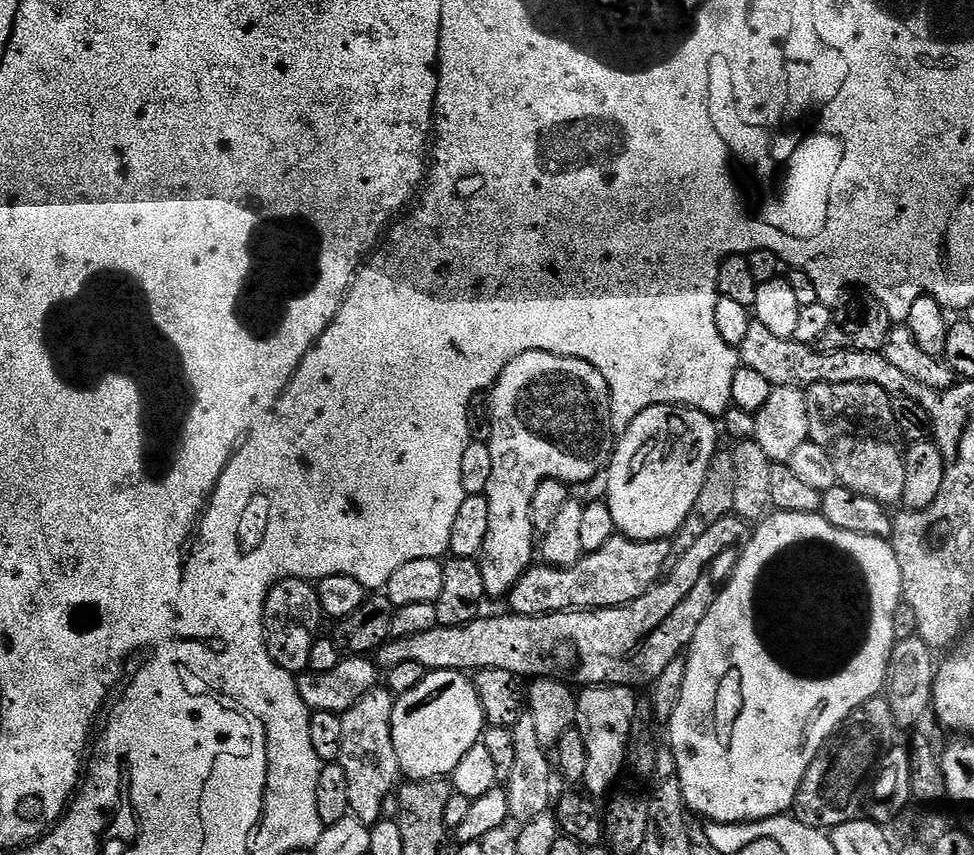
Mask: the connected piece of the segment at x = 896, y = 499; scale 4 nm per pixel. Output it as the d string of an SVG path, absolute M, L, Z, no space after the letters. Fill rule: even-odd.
M816 384L807 389L808 438L833 459L839 483L885 506L899 505L906 494L905 441L894 422L892 396L873 384Z

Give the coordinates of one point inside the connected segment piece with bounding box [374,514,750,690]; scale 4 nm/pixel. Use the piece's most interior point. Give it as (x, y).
(629, 645)

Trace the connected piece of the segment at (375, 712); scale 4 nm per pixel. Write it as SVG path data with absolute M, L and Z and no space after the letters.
M377 686L348 712L340 716L342 722L342 750L339 764L346 770L350 790L349 813L369 826L382 819L382 804L387 795L395 793L402 780L398 754L392 737L392 706L394 697L387 687Z

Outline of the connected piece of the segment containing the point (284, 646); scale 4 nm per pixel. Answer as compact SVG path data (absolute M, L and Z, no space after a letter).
M299 576L279 580L270 590L264 607L264 641L270 658L274 658L274 662L287 672L299 674L309 671L311 650L318 639L320 620L324 619L315 583Z

